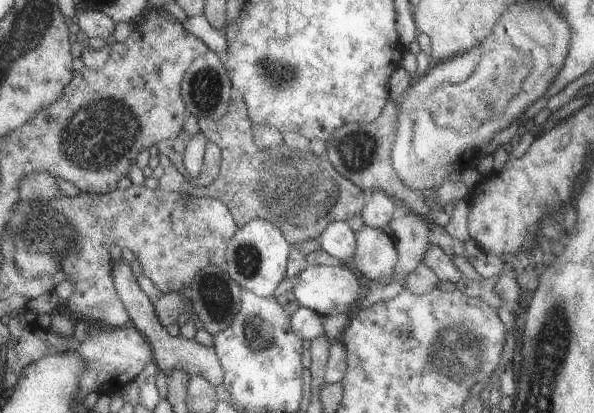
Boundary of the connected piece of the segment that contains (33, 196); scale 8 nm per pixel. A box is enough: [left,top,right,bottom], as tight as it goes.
[17,172,61,202]

